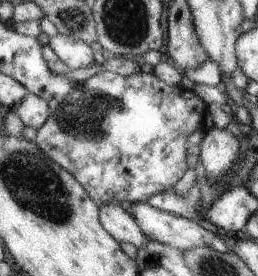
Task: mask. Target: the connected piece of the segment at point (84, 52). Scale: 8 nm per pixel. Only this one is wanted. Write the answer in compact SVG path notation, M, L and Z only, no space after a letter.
M58 33L50 37L47 44L56 53L56 56L73 70L90 68L92 63L96 63L93 57L95 52L87 42Z

